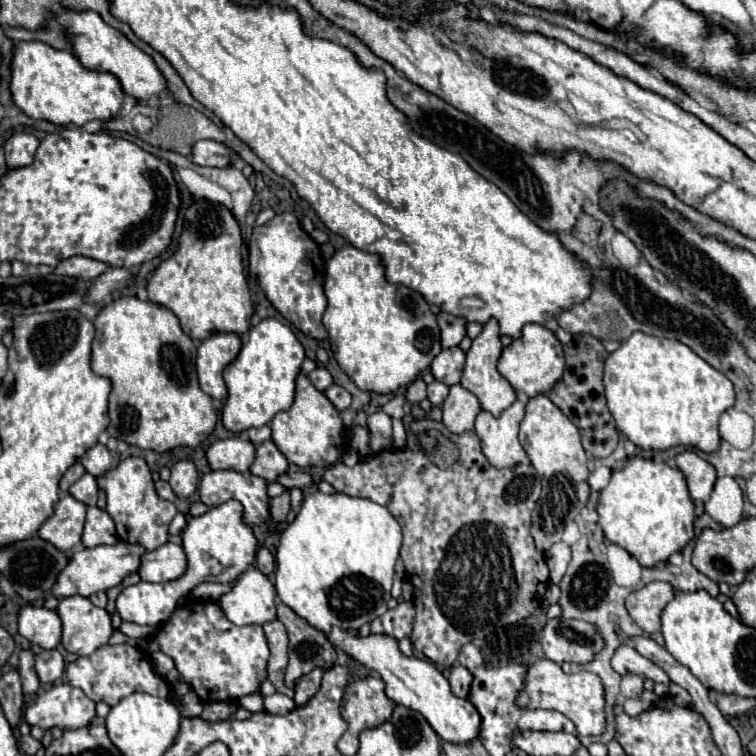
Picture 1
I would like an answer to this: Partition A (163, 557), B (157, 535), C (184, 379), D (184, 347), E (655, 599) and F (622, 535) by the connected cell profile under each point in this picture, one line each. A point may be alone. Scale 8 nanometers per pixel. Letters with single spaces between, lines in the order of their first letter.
A
B
C D
E
F

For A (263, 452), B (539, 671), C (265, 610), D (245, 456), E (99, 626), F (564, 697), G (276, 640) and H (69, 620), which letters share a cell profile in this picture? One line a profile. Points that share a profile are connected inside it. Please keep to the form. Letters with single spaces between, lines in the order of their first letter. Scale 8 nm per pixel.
A
B F
C
D
E H
G

